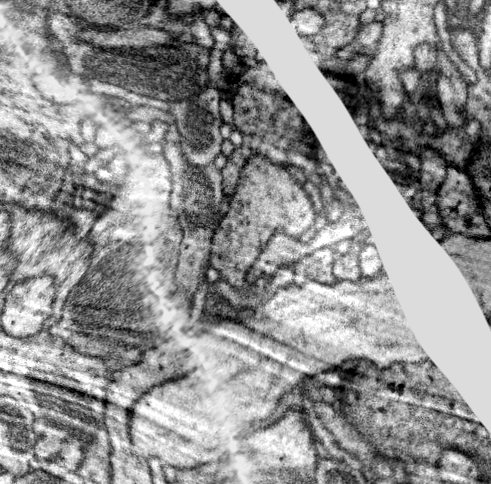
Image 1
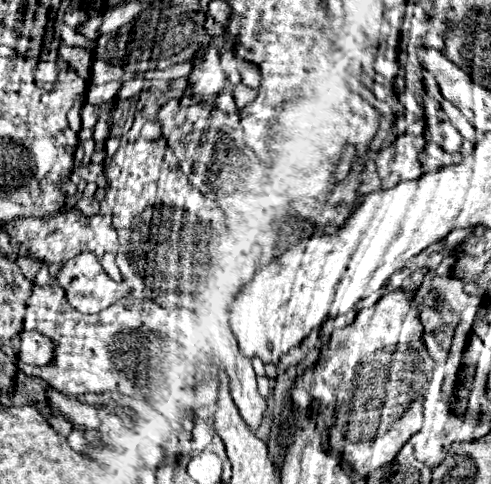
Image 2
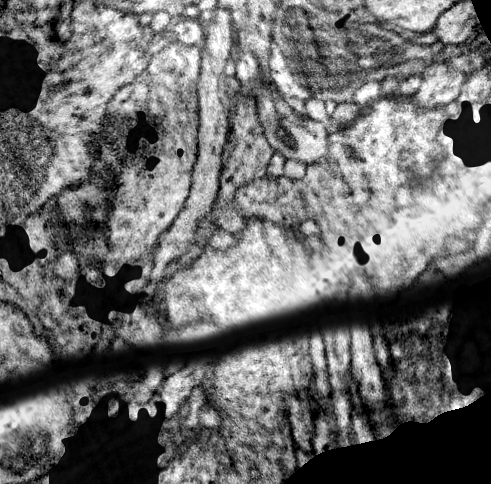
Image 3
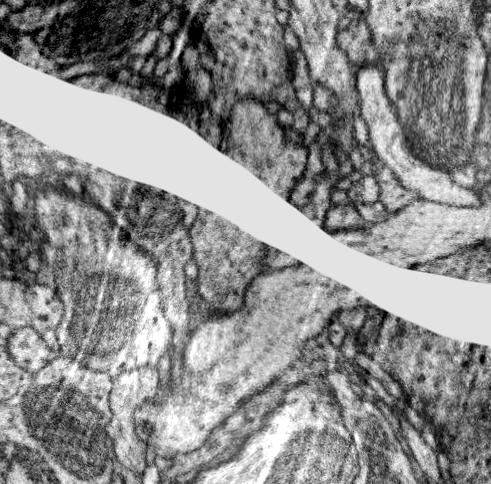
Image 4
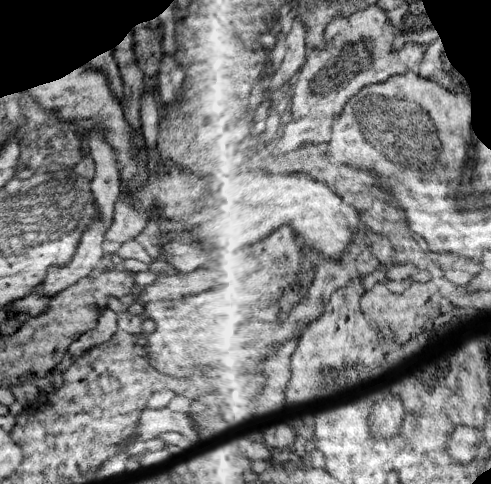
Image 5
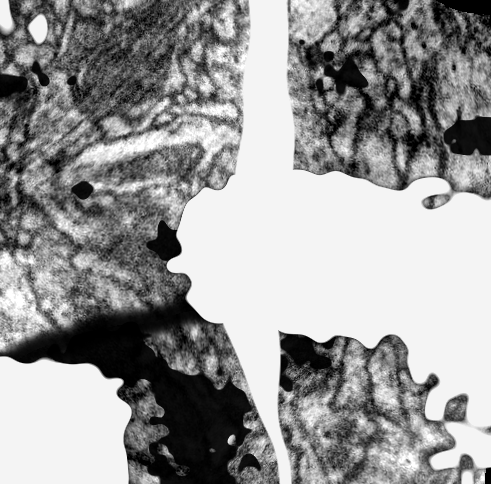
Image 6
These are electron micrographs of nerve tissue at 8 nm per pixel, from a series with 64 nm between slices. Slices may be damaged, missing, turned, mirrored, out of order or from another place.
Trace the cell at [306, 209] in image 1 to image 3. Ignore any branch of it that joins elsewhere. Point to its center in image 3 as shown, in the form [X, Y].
[251, 293]

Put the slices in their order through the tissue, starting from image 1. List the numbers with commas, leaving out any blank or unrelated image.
1, 2, 4, 5, 3, 6

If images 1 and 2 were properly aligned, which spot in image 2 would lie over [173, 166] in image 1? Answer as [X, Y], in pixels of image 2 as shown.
[177, 138]

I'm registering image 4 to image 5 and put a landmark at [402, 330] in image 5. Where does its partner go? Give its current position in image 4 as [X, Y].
[121, 404]

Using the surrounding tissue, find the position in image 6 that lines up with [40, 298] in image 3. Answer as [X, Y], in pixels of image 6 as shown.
[134, 432]

